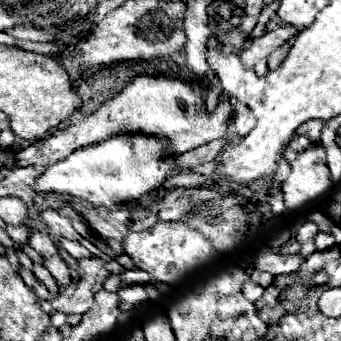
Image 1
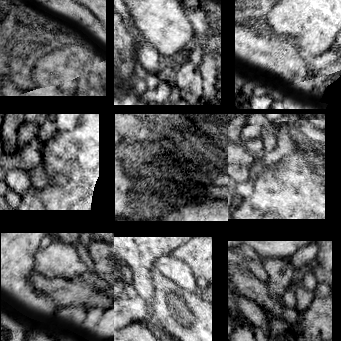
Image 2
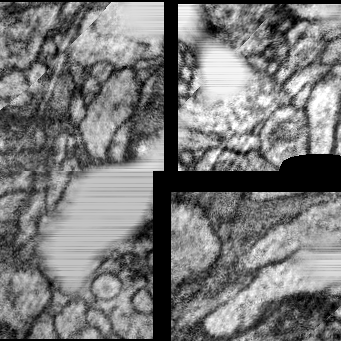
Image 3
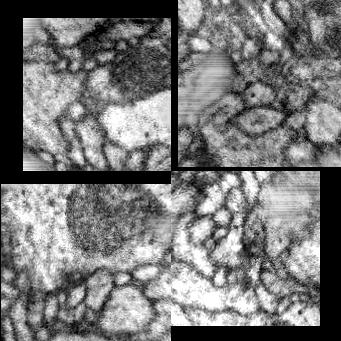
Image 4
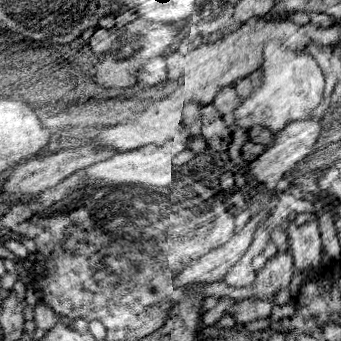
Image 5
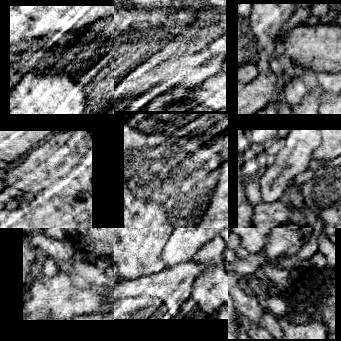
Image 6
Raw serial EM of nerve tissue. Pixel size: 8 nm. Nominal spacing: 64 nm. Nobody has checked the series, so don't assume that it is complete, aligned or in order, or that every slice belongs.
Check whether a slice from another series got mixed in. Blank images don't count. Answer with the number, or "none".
4

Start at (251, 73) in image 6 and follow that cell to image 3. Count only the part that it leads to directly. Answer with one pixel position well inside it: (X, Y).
(16, 83)

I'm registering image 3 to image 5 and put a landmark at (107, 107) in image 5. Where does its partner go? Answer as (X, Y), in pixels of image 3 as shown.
(272, 212)

